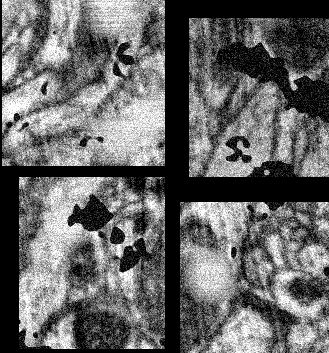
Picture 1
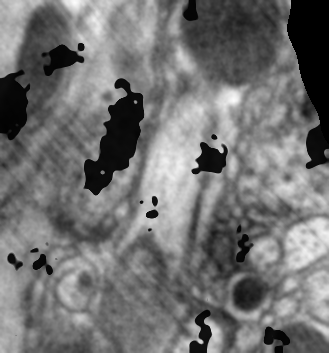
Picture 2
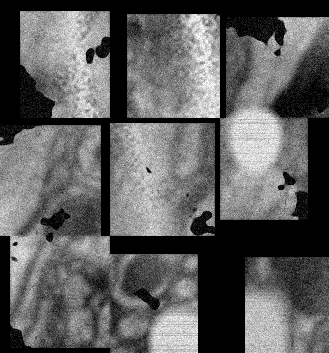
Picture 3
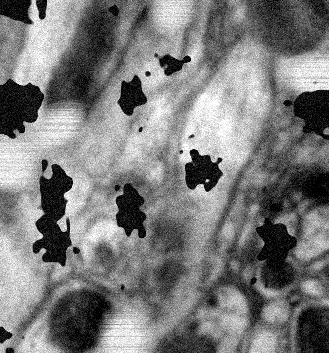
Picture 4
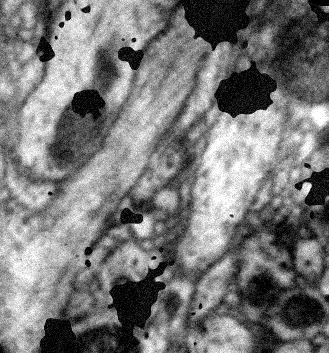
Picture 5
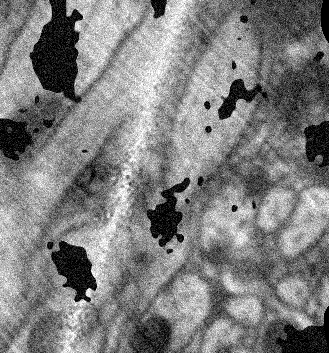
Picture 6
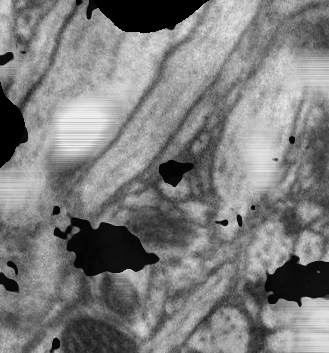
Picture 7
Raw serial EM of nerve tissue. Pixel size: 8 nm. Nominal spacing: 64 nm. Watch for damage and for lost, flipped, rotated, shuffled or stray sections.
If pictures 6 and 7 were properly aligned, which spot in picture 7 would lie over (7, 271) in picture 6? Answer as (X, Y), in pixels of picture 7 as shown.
(47, 278)

